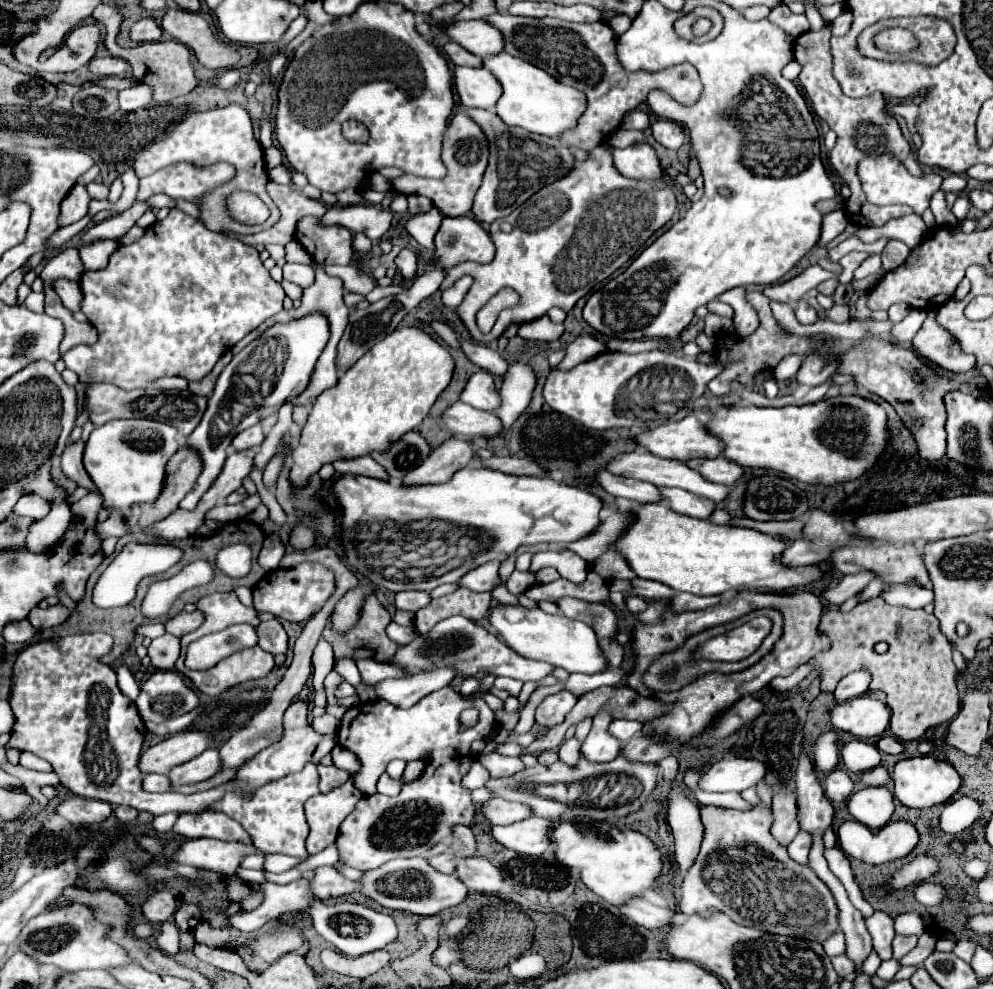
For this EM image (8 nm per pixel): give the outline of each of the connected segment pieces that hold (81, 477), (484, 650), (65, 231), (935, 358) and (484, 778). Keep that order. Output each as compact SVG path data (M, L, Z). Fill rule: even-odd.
M82 440L68 444L62 454L62 470L68 478L78 482L78 486L86 486L86 488L90 488L90 492L96 492L96 486L92 484L92 480L88 478L88 472L82 466L82 450L84 450Z
M450 616L442 622L438 622L426 636L416 636L410 644L402 646L396 656L392 658L392 664L402 664L410 670L410 674L418 674L424 670L432 670L436 666L454 664L458 670L458 676L476 674L480 670L486 670L494 676L508 676L522 682L538 682L554 672L554 666L548 662L532 662L504 646L496 636L492 636L486 628L474 624L472 620L464 616Z
M86 214L84 218L80 218L78 222L70 224L70 226L64 226L62 230L58 230L52 238L48 239L45 252L48 254L54 249L59 249L63 244L66 244L72 236L76 236L78 232L82 232L88 224L90 224L90 214Z
M930 310L926 322L922 324L922 328L918 330L918 334L912 340L914 350L948 372L972 370L976 358L972 358L972 354L970 356L964 354L960 350L960 346L956 344L956 340L942 326L936 324L934 316L936 316L936 312Z
M474 762L470 772L464 776L464 786L470 790L476 790L476 788L482 788L488 780L490 780L488 770L484 770L484 766L480 762Z

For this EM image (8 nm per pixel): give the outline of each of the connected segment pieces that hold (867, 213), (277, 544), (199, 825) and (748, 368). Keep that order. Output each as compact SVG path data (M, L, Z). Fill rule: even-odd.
M826 22L826 26L820 32L806 32L806 34L796 38L796 42L794 42L794 56L796 56L796 60L802 66L802 72L800 72L798 80L800 80L802 88L806 90L808 98L812 100L812 106L814 106L816 114L838 136L836 146L830 152L830 164L834 166L838 176L852 190L852 196L844 204L846 218L854 226L884 226L892 218L900 218L900 216L912 214L912 208L908 208L908 206L874 206L874 204L866 202L866 196L862 192L860 180L856 176L858 160L862 160L864 156L882 154L884 150L892 150L900 158L900 162L908 168L910 174L918 176L918 174L924 174L924 170L920 168L920 164L912 156L910 144L902 136L898 122L890 114L884 112L884 98L880 94L872 94L868 98L848 98L848 96L844 96L844 93L840 90L840 84L836 82L836 78L832 78L830 36L832 36L830 34L830 24Z
M278 532L266 536L264 546L262 546L262 550L260 550L260 556L258 556L258 564L260 564L266 572L272 572L272 570L278 568L282 556L284 556L284 544L282 544Z
M200 812L200 814L180 814L174 832L186 838L218 838L226 842L252 844L248 832L232 818L222 812Z
M748 292L748 300L750 300L750 304L758 310L760 328L758 328L752 336L748 336L748 338L744 338L744 340L730 338L730 336L722 336L722 342L720 342L718 348L716 348L716 354L718 354L718 358L730 360L730 362L728 362L728 366L724 368L724 372L722 372L720 376L716 376L716 378L708 384L708 390L710 390L714 396L724 396L724 394L728 394L732 380L738 380L738 382L742 382L742 384L746 384L746 386L752 388L752 386L754 386L752 380L754 380L754 374L756 374L758 370L762 370L762 368L774 368L774 366L776 366L784 356L788 356L788 354L802 354L802 356L806 356L806 354L810 352L810 348L812 348L812 344L810 344L808 338L788 336L788 334L778 326L778 322L774 320L774 316L772 316L772 312L770 312L768 298L766 298L762 292Z

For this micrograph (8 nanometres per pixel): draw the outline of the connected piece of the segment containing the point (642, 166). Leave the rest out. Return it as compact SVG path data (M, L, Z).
M636 144L630 148L612 148L612 160L620 174L636 180L658 180L662 168L658 156L650 144Z

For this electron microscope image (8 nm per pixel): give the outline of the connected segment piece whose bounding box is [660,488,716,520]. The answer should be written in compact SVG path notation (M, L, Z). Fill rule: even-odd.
M660 488L664 500L670 504L672 510L680 514L688 514L694 518L710 518L716 510L716 504L704 496L680 490L680 488Z

